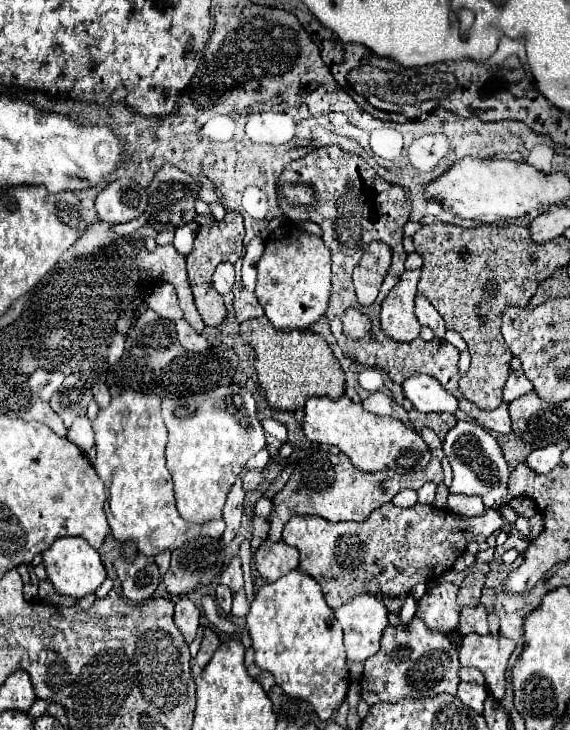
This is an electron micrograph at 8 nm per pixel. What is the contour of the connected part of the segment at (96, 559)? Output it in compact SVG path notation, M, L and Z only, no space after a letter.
M61 537L61 539L57 539L43 553L43 565L47 569L47 577L53 583L53 587L61 595L71 595L75 599L81 599L85 595L93 593L107 577L99 553L87 541L83 541L81 537Z

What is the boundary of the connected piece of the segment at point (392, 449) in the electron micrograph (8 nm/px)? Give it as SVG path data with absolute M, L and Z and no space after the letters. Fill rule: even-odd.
M347 395L339 399L329 397L311 397L305 401L305 417L303 417L303 433L311 443L325 443L339 447L353 465L361 471L383 471L391 469L397 473L411 473L415 469L423 469L431 451L417 431L409 429L405 423L393 417L379 417L361 407L361 403L353 403Z

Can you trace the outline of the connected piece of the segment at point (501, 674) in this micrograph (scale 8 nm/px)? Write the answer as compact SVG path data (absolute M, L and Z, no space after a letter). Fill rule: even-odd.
M465 635L459 649L463 667L479 667L495 699L505 693L505 669L515 649L515 641L503 635Z

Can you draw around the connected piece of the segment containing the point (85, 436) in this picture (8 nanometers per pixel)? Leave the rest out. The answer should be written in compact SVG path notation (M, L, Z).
M77 417L73 421L73 425L69 427L69 433L67 433L69 441L73 441L81 451L89 451L93 447L93 429L91 429L91 423L89 419L83 419L83 417Z

